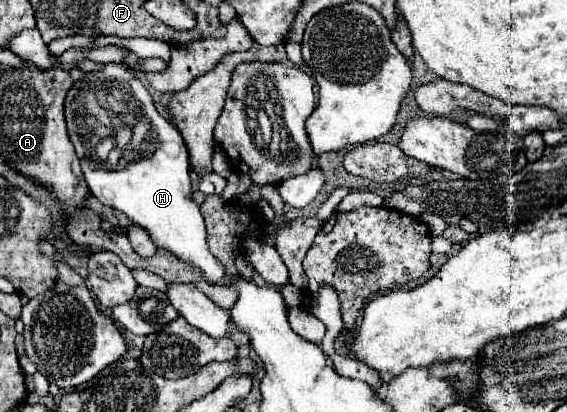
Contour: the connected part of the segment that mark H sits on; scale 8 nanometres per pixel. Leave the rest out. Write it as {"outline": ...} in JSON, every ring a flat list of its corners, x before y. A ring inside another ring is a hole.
{"outline":[[105,64,101,72,89,72,85,74,85,80,75,82,73,88,67,94,65,100,65,118,67,118,67,130,71,136,71,142,75,146,77,158,81,162,81,172,87,182,89,194,95,196,101,204,111,206,113,210,125,212,133,224,145,228,153,242,165,250,171,250,177,258,185,262,193,262,209,282,217,284,219,280,225,282,225,270,219,264,219,260,209,252,207,248,207,232,205,222,199,212,199,206,191,198,191,180,189,180,189,156,185,142,181,134,169,124,153,106,153,98,149,96,147,88,135,78,135,72,127,64],[87,94,93,94,107,110,107,116,111,118,111,126,97,128,99,136,93,136,93,116,87,114,83,98]]}

